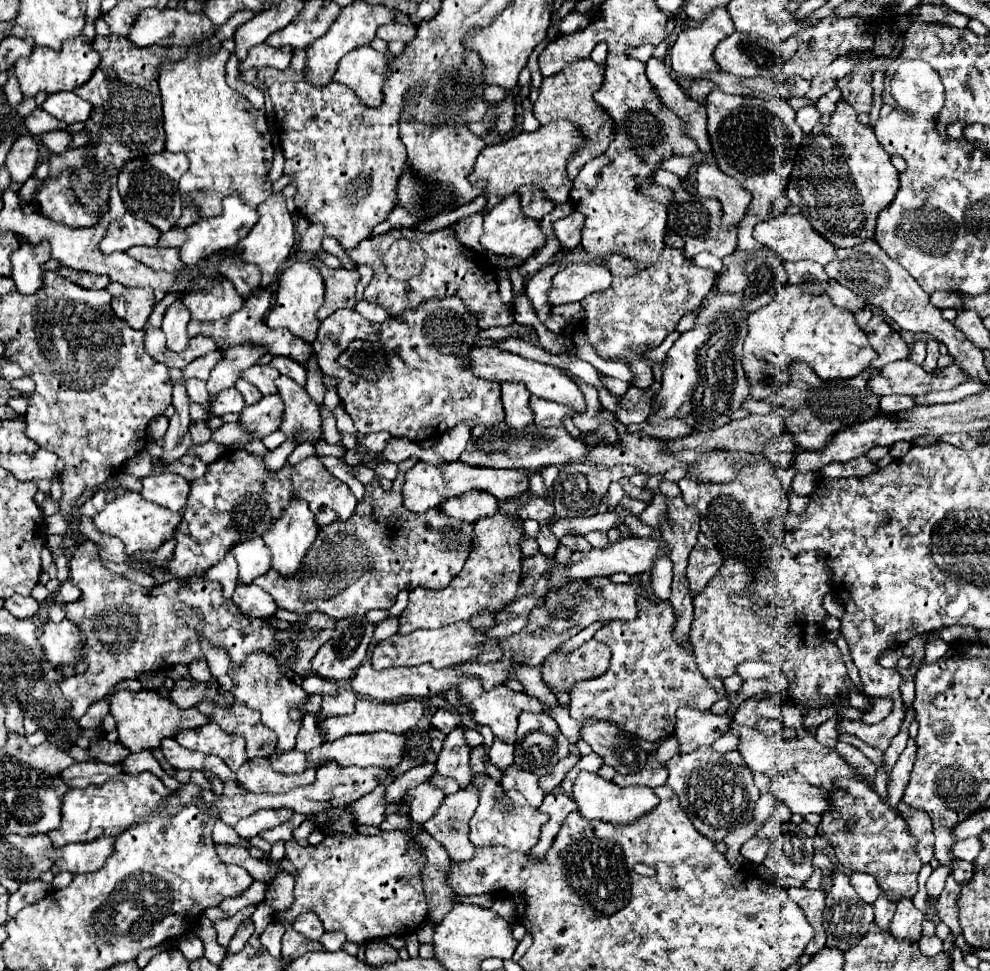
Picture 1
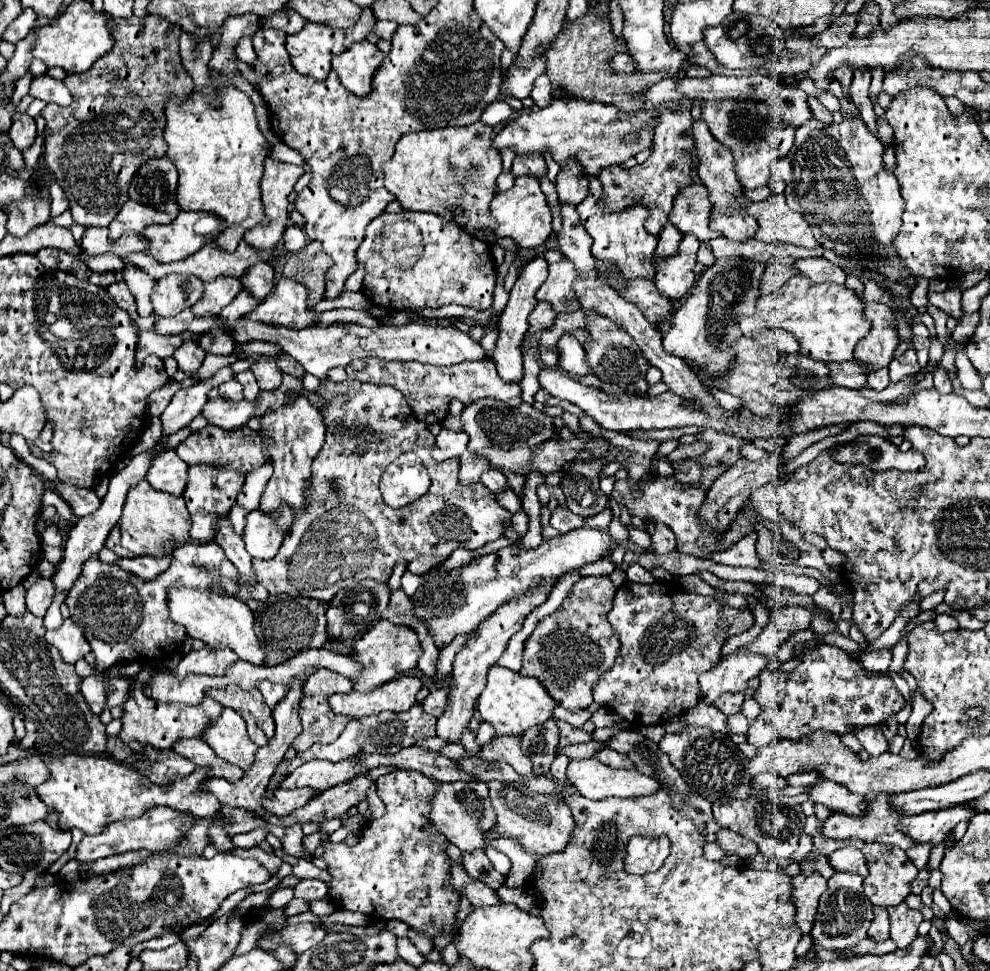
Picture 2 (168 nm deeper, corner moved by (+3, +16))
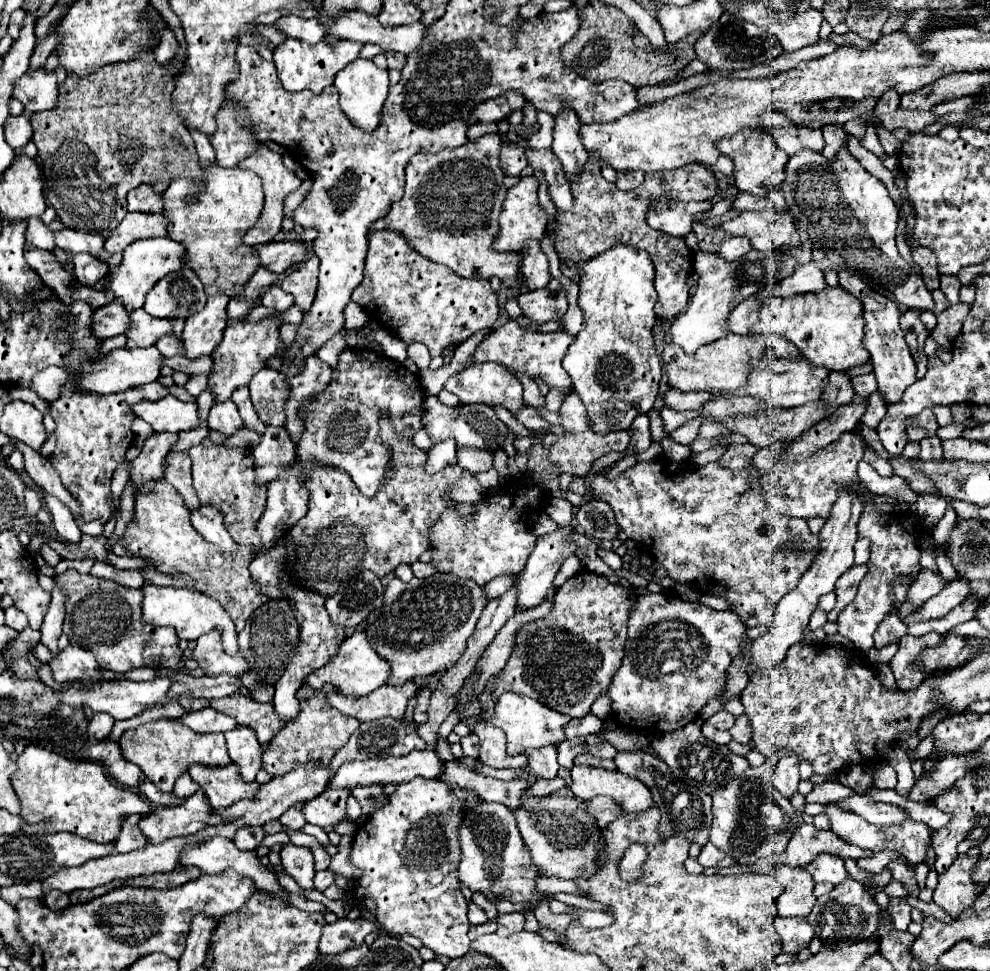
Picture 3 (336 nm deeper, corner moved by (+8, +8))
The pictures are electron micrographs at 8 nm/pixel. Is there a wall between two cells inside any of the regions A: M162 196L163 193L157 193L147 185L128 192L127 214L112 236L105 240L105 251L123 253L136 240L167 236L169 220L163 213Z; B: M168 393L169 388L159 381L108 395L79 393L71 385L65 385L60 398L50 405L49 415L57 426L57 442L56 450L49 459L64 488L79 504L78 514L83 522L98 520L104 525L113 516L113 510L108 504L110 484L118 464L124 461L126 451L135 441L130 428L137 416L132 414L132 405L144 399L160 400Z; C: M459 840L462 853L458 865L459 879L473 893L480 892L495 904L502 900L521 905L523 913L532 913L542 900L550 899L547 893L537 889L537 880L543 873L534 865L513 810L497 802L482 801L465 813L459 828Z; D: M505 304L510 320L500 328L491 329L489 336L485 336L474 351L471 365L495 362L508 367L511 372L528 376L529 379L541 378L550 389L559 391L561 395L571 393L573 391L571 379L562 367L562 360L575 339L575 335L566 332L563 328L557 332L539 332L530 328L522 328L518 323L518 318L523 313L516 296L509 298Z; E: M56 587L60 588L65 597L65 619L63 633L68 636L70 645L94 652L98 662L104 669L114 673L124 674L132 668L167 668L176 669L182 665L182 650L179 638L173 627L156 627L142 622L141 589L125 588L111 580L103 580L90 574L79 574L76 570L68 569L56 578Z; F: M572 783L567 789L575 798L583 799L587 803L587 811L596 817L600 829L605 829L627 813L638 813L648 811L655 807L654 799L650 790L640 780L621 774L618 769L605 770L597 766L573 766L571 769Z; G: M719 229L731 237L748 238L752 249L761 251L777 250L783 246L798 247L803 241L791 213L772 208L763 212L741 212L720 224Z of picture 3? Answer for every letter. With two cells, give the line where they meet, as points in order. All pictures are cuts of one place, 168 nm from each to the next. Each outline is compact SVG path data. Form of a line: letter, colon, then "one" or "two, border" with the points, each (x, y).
A: two, border (127, 212), (145, 212), (162, 213)
B: one
C: one
D: one
E: one
F: two, border (586, 802), (598, 795), (607, 796), (617, 801), (627, 812)
G: one

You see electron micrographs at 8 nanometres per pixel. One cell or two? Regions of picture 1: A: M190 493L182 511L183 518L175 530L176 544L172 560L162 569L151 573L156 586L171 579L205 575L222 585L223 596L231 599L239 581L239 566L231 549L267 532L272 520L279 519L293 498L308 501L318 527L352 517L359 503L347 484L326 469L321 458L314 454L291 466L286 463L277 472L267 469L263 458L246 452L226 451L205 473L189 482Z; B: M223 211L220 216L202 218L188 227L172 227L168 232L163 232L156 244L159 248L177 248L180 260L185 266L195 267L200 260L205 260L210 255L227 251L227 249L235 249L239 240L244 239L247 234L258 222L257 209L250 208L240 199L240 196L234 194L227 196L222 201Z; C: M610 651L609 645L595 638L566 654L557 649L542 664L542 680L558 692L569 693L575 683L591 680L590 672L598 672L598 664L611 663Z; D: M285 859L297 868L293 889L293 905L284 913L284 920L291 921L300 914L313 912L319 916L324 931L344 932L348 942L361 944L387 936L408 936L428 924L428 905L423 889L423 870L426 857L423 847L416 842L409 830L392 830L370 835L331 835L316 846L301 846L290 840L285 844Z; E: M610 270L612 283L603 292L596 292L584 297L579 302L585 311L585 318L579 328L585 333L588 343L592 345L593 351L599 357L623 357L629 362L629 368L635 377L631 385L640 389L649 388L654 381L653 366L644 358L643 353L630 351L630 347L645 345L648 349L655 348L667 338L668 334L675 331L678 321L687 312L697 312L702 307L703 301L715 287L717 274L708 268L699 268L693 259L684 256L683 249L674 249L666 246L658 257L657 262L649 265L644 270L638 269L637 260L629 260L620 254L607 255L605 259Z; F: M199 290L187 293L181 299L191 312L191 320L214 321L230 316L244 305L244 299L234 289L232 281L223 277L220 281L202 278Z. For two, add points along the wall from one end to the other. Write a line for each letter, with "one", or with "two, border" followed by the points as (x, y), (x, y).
A: two, border (230, 551), (217, 563), (205, 574)
B: one
C: one
D: one
E: one
F: one

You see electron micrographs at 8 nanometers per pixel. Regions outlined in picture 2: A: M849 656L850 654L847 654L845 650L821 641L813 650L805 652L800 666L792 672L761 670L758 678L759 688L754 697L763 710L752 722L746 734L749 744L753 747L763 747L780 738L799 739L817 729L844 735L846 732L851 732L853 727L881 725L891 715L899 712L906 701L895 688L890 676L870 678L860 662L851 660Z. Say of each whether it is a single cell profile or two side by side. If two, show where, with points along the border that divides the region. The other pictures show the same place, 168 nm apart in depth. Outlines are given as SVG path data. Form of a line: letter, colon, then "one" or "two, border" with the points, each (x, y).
A: one

